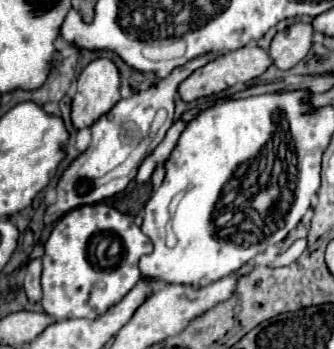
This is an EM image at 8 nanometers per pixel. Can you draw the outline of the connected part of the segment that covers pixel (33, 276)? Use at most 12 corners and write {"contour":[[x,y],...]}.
{"contour":[[32,259],[24,291],[32,303],[42,299],[42,261]]}

